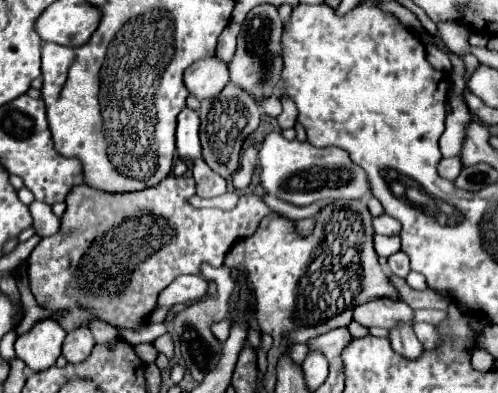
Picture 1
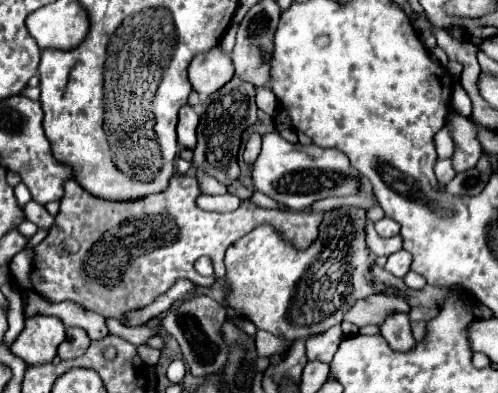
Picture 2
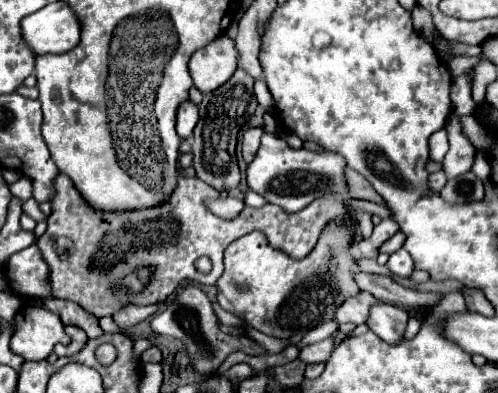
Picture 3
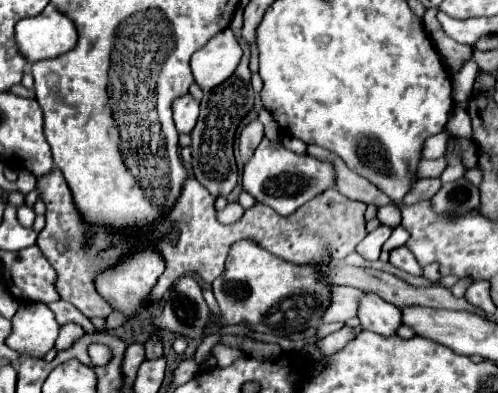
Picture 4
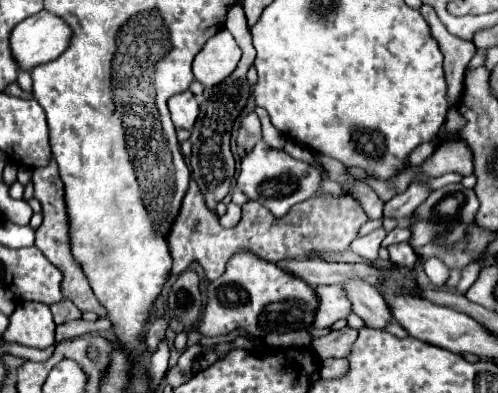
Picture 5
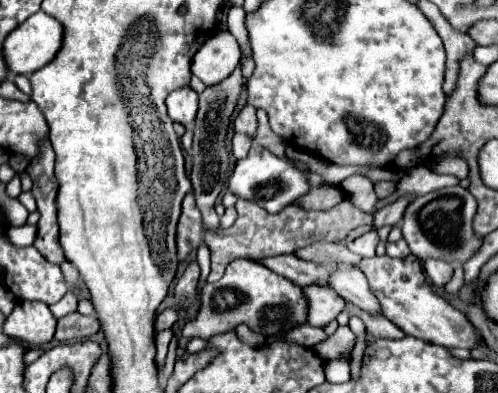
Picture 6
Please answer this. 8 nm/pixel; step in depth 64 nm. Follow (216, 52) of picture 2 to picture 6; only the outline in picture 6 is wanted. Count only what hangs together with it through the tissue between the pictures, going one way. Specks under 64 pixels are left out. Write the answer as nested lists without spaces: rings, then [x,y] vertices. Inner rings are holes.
[[[218,32],[210,36],[192,58],[192,74],[206,86],[212,86],[234,72],[240,56],[242,52],[236,38],[228,32]]]

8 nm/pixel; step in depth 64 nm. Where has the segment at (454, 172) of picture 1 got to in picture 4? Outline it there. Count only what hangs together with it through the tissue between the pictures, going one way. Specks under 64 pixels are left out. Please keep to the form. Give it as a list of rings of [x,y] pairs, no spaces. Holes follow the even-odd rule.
[[[426,178],[426,180],[416,180],[408,192],[408,196],[404,196],[402,204],[396,204],[398,208],[402,206],[412,206],[424,200],[430,200],[440,188],[440,180],[438,178]]]

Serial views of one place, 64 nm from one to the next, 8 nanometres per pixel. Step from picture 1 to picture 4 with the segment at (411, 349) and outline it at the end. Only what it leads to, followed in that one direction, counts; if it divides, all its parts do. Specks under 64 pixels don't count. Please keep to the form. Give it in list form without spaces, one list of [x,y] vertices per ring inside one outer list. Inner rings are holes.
[[[364,292],[358,300],[358,318],[364,330],[372,330],[382,336],[396,334],[396,328],[402,324],[400,310],[380,296],[372,296],[372,292]]]

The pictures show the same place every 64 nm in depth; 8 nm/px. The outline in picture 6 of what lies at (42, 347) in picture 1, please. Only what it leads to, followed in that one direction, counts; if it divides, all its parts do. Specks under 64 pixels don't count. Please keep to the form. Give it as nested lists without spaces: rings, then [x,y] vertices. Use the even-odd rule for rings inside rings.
[[[40,300],[18,302],[2,326],[8,338],[16,338],[26,344],[50,342],[54,338],[54,328],[56,318],[52,316],[48,304],[40,304]]]

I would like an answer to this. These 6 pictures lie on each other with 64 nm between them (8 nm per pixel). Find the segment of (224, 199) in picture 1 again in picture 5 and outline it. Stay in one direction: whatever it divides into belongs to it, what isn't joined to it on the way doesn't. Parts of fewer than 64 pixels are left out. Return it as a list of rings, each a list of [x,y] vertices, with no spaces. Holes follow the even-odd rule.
[[[228,204],[226,214],[220,216],[220,224],[226,226],[226,228],[230,228],[230,226],[236,226],[238,220],[240,220],[240,206],[236,206],[236,204]]]

